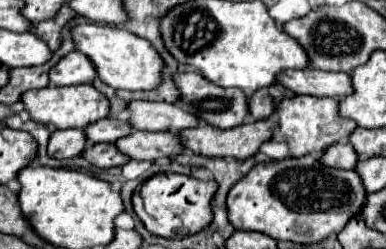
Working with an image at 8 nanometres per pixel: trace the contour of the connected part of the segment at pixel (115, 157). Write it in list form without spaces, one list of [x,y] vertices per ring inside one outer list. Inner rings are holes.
[[[101,143],[101,145],[87,147],[87,149],[81,153],[81,157],[85,157],[91,165],[101,167],[101,169],[119,167],[119,165],[123,165],[123,163],[129,161],[129,157],[121,155],[113,143]]]

